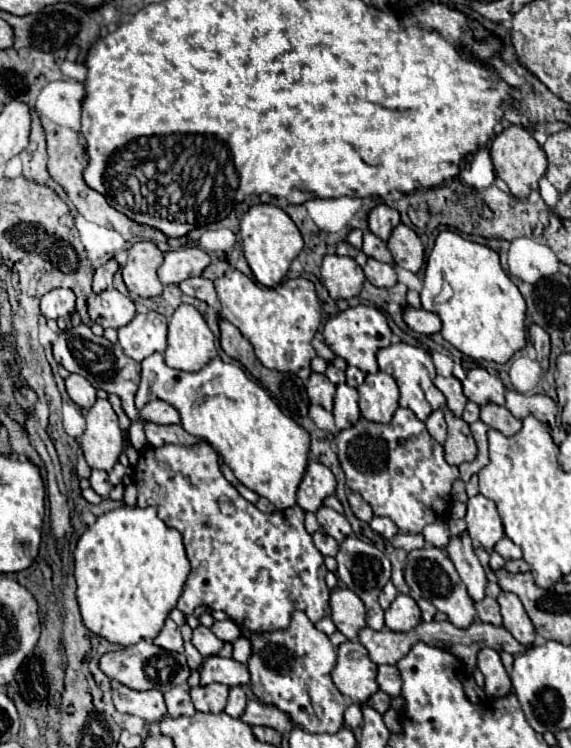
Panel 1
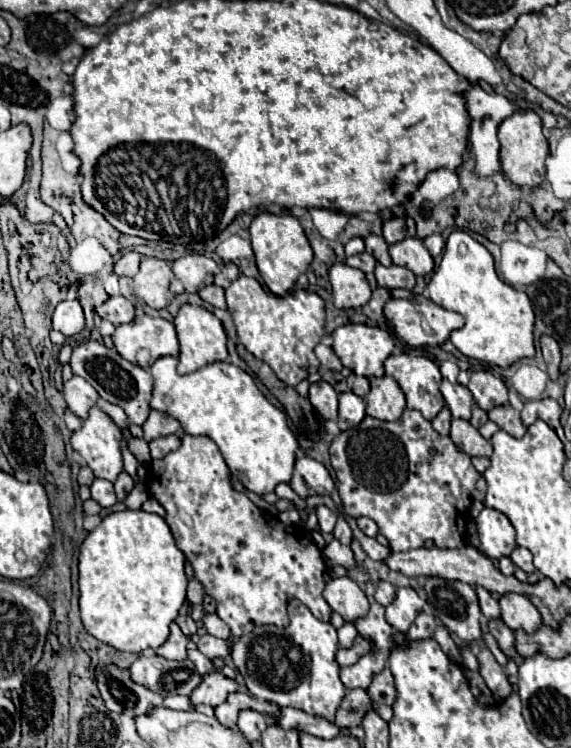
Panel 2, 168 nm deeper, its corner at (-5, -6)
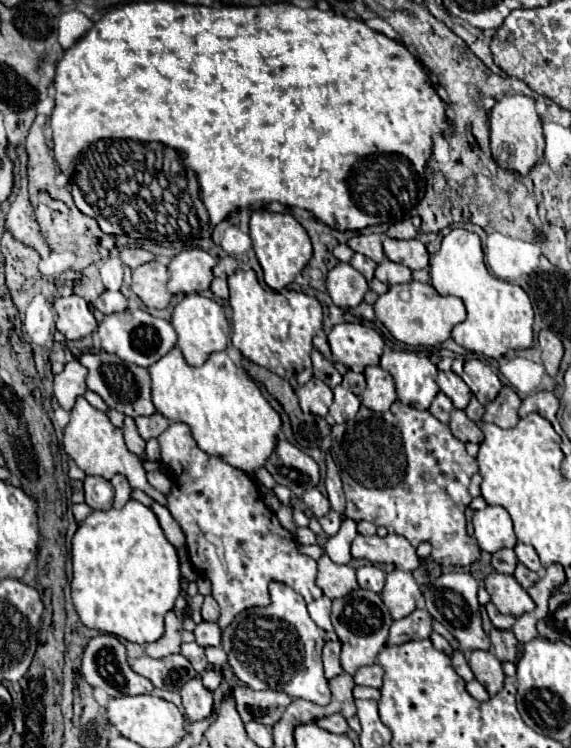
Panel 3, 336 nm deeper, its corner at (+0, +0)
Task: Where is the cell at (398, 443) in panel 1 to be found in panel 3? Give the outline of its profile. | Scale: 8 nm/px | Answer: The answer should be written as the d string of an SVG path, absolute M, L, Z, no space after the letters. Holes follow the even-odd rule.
M394 402L386 412L360 408L354 420L332 426L332 458L338 466L346 494L346 516L352 520L368 520L374 526L384 526L390 534L408 538L412 546L420 542L432 544L432 560L442 566L470 566L480 556L480 548L466 534L464 510L472 496L468 494L470 478L478 472L478 462L466 452L464 442L456 440L448 424L438 422L428 410L416 410Z

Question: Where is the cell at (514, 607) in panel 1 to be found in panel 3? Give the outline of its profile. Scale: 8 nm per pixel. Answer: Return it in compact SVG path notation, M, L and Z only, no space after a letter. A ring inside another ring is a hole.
M494 572L486 578L486 590L490 592L490 598L492 598L494 606L506 616L518 618L518 616L522 616L526 612L532 612L536 608L534 600L514 580L514 576Z

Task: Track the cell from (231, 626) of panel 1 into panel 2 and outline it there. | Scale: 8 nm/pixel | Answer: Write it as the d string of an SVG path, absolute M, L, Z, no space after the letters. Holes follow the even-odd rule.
M205 614L203 624L207 628L207 634L223 638L223 640L229 640L229 636L231 636L229 626L225 626L225 622L221 622L221 618L217 618L217 614Z

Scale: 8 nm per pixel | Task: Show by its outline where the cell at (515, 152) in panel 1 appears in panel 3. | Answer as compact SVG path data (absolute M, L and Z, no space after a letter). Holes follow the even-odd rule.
M522 94L504 96L492 108L492 112L490 112L490 146L492 146L492 158L500 168L518 172L522 176L530 174L530 170L544 156L542 122L536 114L536 104L532 98L522 96Z

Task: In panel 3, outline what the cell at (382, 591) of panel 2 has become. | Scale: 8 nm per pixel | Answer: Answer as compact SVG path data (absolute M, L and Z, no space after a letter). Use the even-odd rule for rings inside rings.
M368 564L368 566L358 568L356 574L358 574L358 584L360 584L360 588L364 588L364 590L372 590L372 592L376 592L376 594L382 592L386 574L384 574L380 568Z

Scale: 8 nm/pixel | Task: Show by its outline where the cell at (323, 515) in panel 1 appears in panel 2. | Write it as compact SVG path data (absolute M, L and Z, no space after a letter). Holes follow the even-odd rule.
M317 506L317 518L319 518L319 528L321 532L333 532L335 522L337 522L337 514L333 510L329 510L327 506Z

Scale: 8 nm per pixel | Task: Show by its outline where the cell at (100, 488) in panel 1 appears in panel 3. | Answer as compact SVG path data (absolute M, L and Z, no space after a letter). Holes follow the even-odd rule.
M86 476L84 480L84 496L86 504L94 510L108 510L112 508L114 490L112 484L100 476Z

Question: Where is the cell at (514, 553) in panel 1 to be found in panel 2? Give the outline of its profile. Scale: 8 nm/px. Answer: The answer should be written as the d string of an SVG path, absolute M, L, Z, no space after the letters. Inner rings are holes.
M515 548L513 554L511 554L511 560L513 560L513 564L515 564L517 568L525 570L527 574L531 574L531 572L535 570L535 566L533 566L533 556L531 556L531 552L525 550L525 548Z

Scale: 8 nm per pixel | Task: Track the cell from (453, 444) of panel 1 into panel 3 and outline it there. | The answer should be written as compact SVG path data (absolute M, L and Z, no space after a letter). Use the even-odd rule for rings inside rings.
M452 410L450 412L450 422L448 422L452 434L462 440L462 442L474 442L474 444L480 444L484 440L484 434L482 430L466 416L464 410Z

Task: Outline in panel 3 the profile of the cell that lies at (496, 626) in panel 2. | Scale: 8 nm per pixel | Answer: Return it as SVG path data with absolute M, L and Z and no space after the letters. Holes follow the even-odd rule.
M492 628L492 632L490 632L490 642L492 642L492 646L494 646L496 658L500 658L502 662L504 662L504 660L510 660L510 662L516 660L518 640L516 640L516 636L514 636L510 630Z

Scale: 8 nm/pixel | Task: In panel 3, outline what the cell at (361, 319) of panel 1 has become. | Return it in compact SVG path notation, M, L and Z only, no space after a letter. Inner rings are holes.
M336 324L328 334L332 360L342 362L354 372L364 372L366 366L378 366L384 348L382 336L362 324Z

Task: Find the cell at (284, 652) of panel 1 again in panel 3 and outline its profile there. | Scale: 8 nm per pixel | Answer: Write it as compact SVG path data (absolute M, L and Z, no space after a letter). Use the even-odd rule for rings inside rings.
M272 582L270 584L270 598L272 604L268 608L250 608L248 612L242 612L240 616L236 616L236 620L222 632L222 648L228 654L228 662L236 674L236 678L246 684L252 690L278 690L288 694L290 698L304 698L310 702L316 702L320 706L330 704L330 688L328 688L328 680L324 678L322 672L322 646L324 646L324 630L320 630L308 610L306 610L306 602L304 598L294 592L292 588L288 588L286 584L280 582Z

